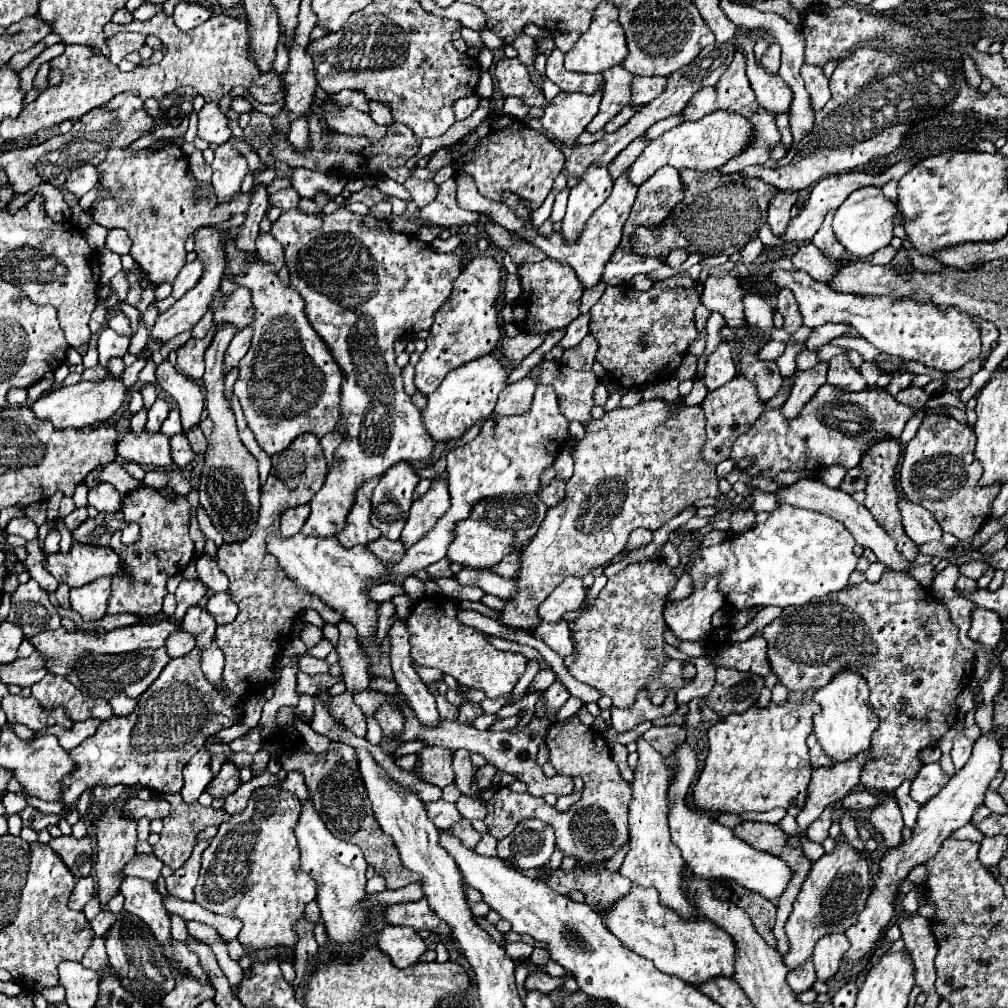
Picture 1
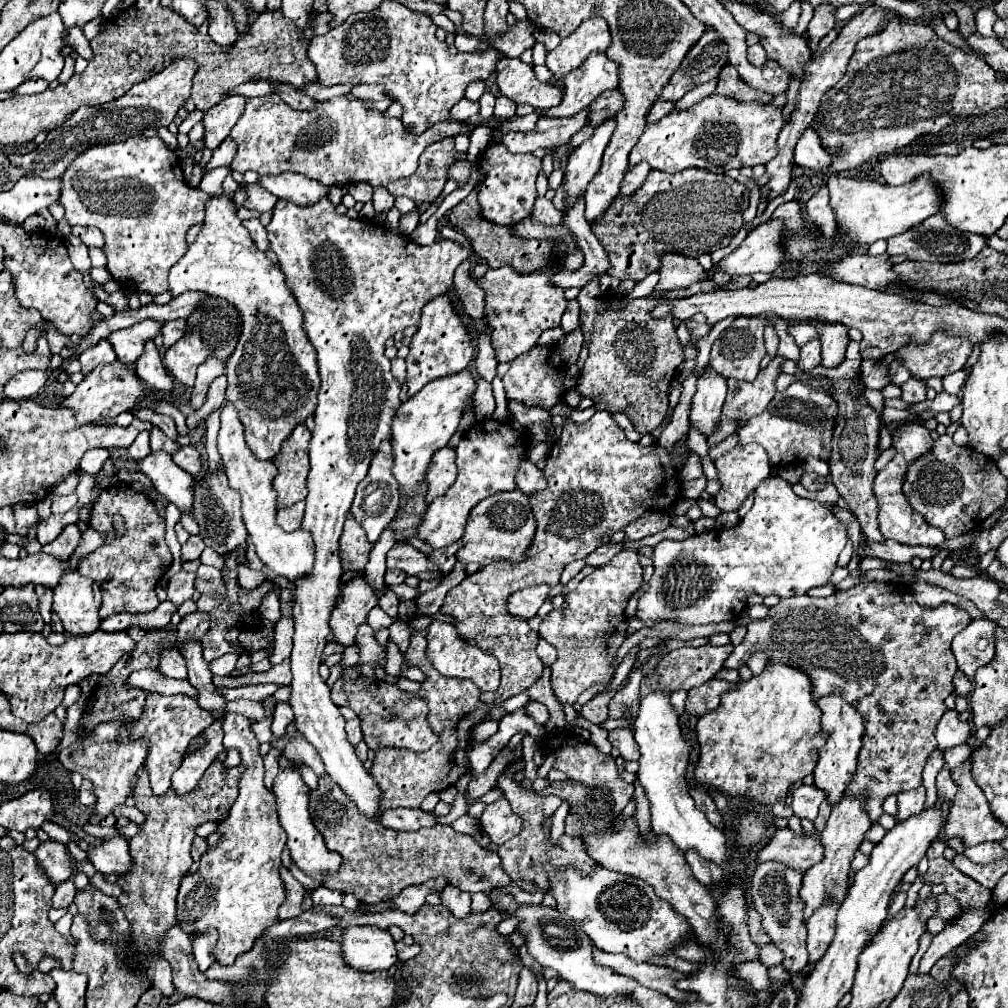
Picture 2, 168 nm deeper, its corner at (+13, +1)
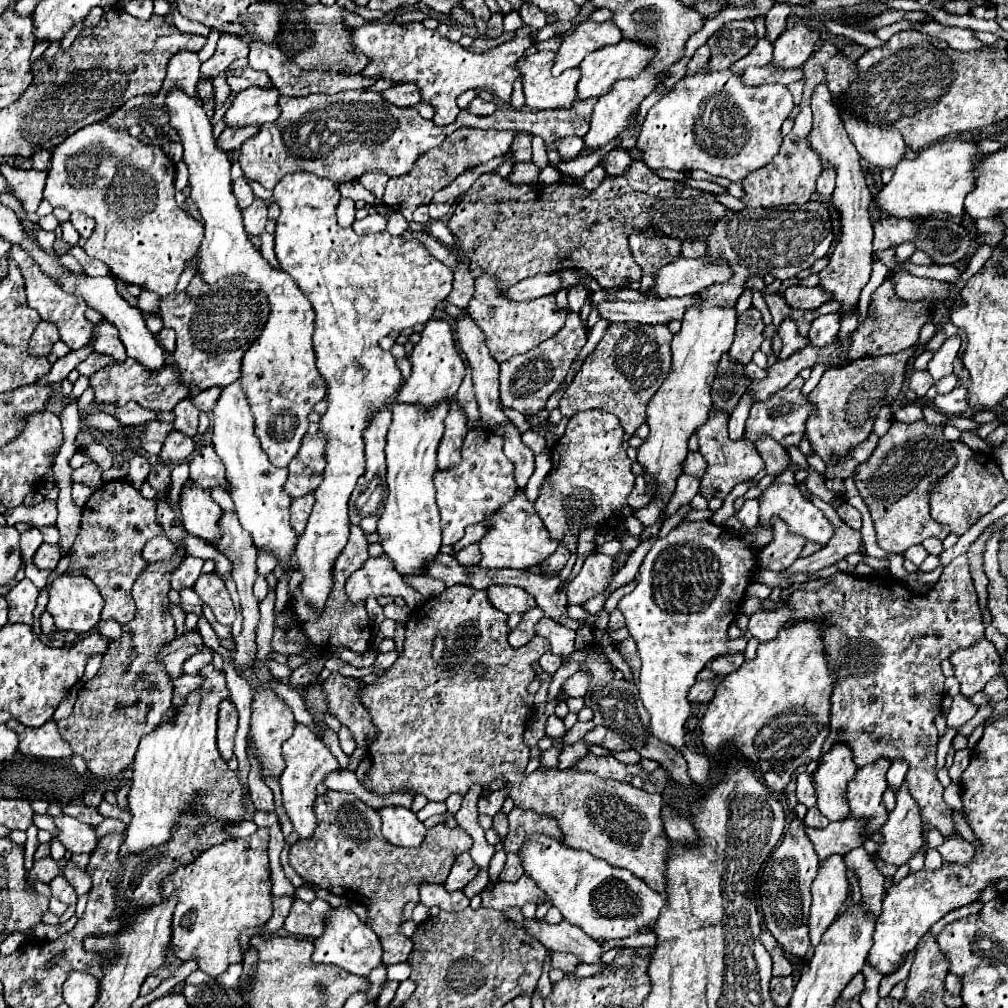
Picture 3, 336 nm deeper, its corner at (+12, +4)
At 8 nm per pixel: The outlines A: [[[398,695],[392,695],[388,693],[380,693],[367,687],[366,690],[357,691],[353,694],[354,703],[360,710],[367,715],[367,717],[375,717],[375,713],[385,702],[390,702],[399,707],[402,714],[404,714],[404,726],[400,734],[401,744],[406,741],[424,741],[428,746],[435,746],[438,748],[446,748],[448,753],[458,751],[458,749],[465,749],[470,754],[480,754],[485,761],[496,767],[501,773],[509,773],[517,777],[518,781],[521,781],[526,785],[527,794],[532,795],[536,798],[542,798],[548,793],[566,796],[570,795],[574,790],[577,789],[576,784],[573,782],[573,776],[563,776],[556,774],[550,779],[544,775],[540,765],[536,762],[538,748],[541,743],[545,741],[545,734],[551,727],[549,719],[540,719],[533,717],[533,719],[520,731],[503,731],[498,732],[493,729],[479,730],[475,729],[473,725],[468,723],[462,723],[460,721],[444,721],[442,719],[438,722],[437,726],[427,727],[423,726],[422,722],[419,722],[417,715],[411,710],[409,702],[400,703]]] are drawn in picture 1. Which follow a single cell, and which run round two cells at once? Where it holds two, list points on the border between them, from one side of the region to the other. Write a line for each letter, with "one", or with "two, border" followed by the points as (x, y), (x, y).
A: one

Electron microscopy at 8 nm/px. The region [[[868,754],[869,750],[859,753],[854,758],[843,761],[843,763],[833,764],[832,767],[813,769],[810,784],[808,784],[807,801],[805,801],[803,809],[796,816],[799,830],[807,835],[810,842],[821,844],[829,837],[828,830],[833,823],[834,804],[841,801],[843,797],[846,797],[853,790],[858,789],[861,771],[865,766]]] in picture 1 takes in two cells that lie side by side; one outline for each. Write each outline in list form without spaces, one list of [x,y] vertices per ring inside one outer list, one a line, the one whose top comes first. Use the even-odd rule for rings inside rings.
[[[869,750],[843,763],[833,764],[832,767],[813,769],[808,784],[807,801],[796,816],[799,830],[805,832],[826,807],[841,801],[843,797],[858,789],[861,771],[868,754]]]
[[[834,804],[826,807],[826,810],[808,826],[804,834],[807,835],[810,842],[821,844],[829,837],[828,830],[833,823],[832,815],[834,815]]]

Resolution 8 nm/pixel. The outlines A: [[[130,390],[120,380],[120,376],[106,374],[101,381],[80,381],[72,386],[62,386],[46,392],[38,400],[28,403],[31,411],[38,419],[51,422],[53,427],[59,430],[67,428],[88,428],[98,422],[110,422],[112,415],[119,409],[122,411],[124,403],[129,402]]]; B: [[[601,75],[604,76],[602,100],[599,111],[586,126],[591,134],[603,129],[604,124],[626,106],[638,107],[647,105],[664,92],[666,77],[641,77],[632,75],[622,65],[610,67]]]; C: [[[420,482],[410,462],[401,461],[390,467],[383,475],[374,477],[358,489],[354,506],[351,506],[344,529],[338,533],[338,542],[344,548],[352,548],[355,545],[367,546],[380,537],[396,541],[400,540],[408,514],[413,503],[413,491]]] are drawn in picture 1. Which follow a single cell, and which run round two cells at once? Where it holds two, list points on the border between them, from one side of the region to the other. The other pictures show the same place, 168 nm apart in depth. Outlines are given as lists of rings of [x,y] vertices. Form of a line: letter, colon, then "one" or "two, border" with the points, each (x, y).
A: one
B: two, border (635, 76), (629, 86), (631, 97), (627, 102), (628, 105)
C: two, border (383, 475), (375, 484), (370, 497), (370, 522), (383, 535)

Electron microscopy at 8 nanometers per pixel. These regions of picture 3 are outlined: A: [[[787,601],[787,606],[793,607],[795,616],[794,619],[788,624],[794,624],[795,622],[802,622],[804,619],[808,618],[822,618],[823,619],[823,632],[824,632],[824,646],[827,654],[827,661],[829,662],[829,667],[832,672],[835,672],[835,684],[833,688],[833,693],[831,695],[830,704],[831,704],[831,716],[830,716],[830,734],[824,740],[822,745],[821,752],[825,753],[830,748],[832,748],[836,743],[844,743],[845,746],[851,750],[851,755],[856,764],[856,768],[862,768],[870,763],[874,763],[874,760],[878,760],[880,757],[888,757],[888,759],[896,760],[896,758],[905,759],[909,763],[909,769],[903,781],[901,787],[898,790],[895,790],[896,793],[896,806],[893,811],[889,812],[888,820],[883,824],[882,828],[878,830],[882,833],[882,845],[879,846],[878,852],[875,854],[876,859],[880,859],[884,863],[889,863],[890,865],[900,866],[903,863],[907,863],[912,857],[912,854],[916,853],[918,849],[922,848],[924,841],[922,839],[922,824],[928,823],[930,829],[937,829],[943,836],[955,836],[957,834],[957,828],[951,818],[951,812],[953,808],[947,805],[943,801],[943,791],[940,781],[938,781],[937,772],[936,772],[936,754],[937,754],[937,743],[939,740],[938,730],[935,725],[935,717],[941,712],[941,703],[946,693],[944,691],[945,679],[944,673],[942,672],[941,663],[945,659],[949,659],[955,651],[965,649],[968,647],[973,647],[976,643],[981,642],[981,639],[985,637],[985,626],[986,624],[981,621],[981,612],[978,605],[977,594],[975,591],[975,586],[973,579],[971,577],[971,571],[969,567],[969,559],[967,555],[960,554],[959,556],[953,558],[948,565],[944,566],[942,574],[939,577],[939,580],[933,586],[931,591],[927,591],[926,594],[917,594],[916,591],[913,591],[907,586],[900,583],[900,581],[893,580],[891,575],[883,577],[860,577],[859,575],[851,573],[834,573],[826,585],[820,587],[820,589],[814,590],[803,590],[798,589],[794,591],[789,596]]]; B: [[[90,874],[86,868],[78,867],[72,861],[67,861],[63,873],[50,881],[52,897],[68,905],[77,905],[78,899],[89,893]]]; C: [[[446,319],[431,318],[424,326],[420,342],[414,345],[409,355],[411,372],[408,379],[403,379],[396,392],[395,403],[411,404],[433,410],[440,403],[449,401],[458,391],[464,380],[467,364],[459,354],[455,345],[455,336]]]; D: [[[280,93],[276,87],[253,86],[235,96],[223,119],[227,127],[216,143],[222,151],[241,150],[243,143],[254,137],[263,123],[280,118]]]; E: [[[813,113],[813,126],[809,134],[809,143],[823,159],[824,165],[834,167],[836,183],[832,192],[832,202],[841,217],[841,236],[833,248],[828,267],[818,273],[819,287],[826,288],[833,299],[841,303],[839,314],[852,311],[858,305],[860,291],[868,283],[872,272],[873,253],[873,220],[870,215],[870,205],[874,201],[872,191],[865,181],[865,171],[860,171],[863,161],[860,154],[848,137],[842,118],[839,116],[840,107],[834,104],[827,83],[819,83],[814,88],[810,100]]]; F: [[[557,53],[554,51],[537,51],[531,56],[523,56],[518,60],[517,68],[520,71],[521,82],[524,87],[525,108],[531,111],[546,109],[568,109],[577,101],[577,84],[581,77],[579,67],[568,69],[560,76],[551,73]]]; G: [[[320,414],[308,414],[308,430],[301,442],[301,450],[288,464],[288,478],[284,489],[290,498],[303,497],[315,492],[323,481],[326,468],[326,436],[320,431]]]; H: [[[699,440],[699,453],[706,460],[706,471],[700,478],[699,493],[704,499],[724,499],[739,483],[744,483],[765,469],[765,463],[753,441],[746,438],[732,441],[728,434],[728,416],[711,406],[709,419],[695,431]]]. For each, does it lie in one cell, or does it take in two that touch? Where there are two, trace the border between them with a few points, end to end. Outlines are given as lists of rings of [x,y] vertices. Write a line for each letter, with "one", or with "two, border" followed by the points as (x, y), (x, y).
A: two, border (905, 780), (909, 793), (917, 806), (918, 819), (921, 822)
B: two, border (63, 873), (63, 876), (79, 897)
C: one
D: two, border (227, 125), (244, 126), (250, 123), (259, 123), (261, 125)
E: one
F: one
G: one
H: one

